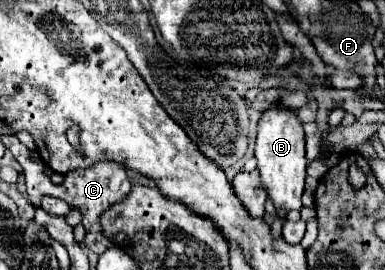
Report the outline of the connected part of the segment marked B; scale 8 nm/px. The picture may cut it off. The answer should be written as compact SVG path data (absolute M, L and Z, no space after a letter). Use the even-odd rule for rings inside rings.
M270 105L258 125L258 137L254 155L258 161L258 171L262 185L266 187L268 199L274 203L276 209L284 209L286 213L302 209L302 193L304 193L304 179L306 179L306 157L304 157L304 131L298 117L280 105Z

